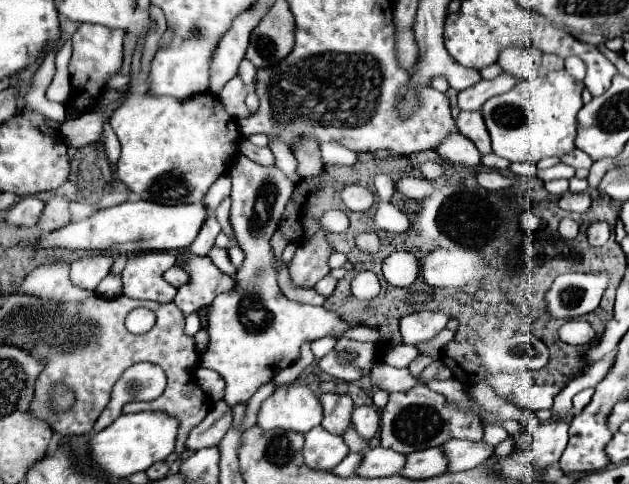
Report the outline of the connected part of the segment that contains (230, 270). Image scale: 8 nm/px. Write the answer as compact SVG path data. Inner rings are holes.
M213 247L207 257L211 257L211 261L215 263L215 267L219 267L223 273L227 275L235 275L237 267L229 261L229 255L227 255L227 249L219 249L219 247Z

